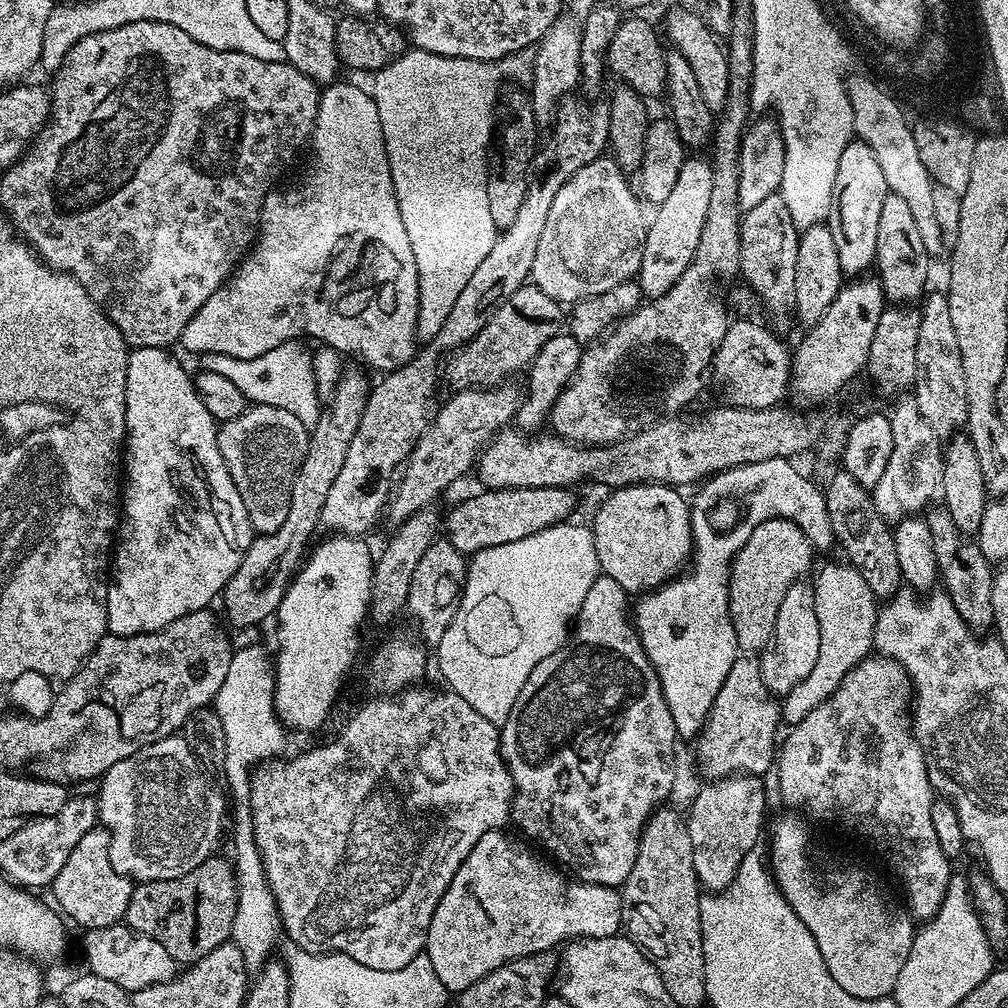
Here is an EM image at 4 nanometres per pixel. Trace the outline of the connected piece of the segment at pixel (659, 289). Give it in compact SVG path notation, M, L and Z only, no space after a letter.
M692 154L684 159L670 194L666 194L664 201L655 205L651 213L646 246L642 250L642 266L638 273L640 290L645 297L655 298L669 292L678 278L682 278L686 266L690 266L694 250L698 250L698 238L702 238L702 226L706 226L706 210L710 207L714 174L711 163L696 156L699 155Z

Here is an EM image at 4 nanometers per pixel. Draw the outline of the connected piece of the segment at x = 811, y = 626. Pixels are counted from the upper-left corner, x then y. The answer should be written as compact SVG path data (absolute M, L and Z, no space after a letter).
M798 582L786 590L786 598L782 598L782 606L778 606L778 618L774 618L774 634L763 652L759 653L762 682L773 696L783 698L794 686L802 682L814 662L818 659L819 628L815 614L815 590L808 582Z

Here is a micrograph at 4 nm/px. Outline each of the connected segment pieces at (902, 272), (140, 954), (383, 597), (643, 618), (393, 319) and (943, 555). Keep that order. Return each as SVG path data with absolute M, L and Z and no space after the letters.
M889 192L886 202L882 202L882 215L878 218L878 246L874 265L885 297L896 306L908 306L919 301L929 287L928 263L930 257L912 211L902 198L898 198L898 194Z
M123 922L112 924L109 928L89 928L83 935L84 956L88 959L87 971L98 978L106 978L109 982L114 982L114 986L122 986L129 994L148 988L151 984L165 984L168 980L175 980L178 975L176 960L170 958L162 942L154 942L145 936L135 935Z
M431 507L422 508L405 518L397 527L400 529L389 538L388 545L375 557L372 570L372 604L368 608L371 623L388 624L399 612L405 611L410 594L410 578L414 578L414 570L422 554L430 550L442 528L441 513L439 516L432 511Z
M783 456L766 462L739 464L736 468L726 468L707 477L699 485L700 493L690 500L694 545L690 557L691 567L668 583L660 585L655 592L641 595L637 604L635 601L636 633L640 635L642 646L662 682L662 694L666 698L666 706L670 706L676 734L681 741L695 741L704 729L704 724L712 715L714 698L718 698L718 690L722 690L722 682L726 682L726 674L730 674L730 666L734 666L738 655L728 605L728 574L732 560L740 553L742 546L746 546L746 538L750 538L750 534L754 534L754 530L762 526L762 522L783 517L787 508L804 508L804 516L808 519L806 531L813 549L817 553L828 552L836 544L836 535L830 524L830 514L826 510L821 485L811 484L792 464L795 463L789 457Z
M333 82L327 85L320 94L320 105L318 106L318 114L316 115L316 125L312 127L312 134L310 137L310 149L312 148L312 152L316 157L309 162L308 169L304 172L304 177L302 177L297 184L292 184L289 188L282 189L281 192L279 192L279 190L269 192L266 199L262 202L258 235L255 237L252 247L248 249L239 265L233 268L231 276L225 280L223 286L218 290L214 290L214 294L210 294L210 298L206 298L202 310L198 310L198 314L194 314L194 318L190 318L186 330L180 336L179 343L181 345L184 344L186 351L197 352L197 354L217 352L218 354L226 354L227 356L233 356L234 358L249 360L250 358L258 358L262 354L266 354L270 350L282 346L285 342L292 342L297 338L304 338L300 336L309 336L312 340L321 340L318 341L321 345L335 348L338 353L343 354L345 357L348 355L353 356L356 360L361 360L361 362L356 361L361 365L369 364L370 367L377 368L377 373L380 374L387 374L393 372L395 368L401 368L404 364L410 363L412 357L416 355L418 351L418 337L416 335L416 323L418 322L418 266L414 262L414 250L410 246L410 237L406 235L406 225L402 223L402 214L400 213L400 207L398 206L398 198L394 194L394 182L392 181L392 175L390 174L390 162L388 161L388 155L386 154L386 142L382 138L382 122L378 118L378 106L376 105L376 101L372 98L371 91L364 89L363 92L356 84L340 83L341 82Z
M936 506L927 513L930 534L934 538L934 558L938 562L938 580L943 591L954 602L954 610L966 622L966 626L977 634L991 629L994 625L994 602L992 601L993 565L982 554L975 539L969 538L954 524L943 506Z

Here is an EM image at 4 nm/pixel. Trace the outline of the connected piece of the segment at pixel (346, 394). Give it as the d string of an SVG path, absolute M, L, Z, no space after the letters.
M345 367L341 371L340 380L327 397L318 422L309 431L306 458L302 458L302 466L290 490L290 512L286 514L286 522L282 522L278 530L257 535L246 550L238 570L234 570L230 582L226 582L222 601L229 625L252 628L267 616L268 619L275 617L284 591L313 543L312 535L318 532L322 506L326 506L326 494L330 494L330 486L334 486L334 478L338 478L338 470L342 470L342 462L346 462L346 450L350 450L358 422L362 422L362 410L366 410L370 380L359 372L359 367L356 368Z

